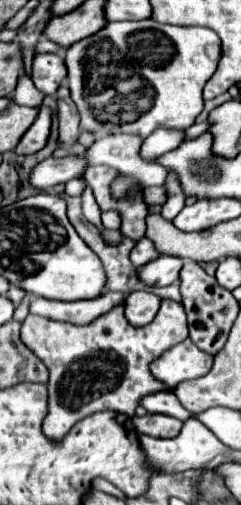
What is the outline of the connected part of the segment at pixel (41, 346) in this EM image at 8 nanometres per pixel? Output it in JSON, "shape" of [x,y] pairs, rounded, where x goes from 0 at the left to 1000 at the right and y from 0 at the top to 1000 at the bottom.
{"shape":[[[676,594],[643,634],[560,650],[510,626],[510,606],[411,626],[361,646],[237,638],[212,630],[120,622],[87,650],[87,677],[203,729],[203,820],[178,832],[178,859],[245,875],[336,828],[411,812],[477,812],[560,824],[585,788],[610,780],[701,772],[693,760],[643,752],[618,721],[693,689],[759,677],[784,665],[768,610],[743,598]]]}

